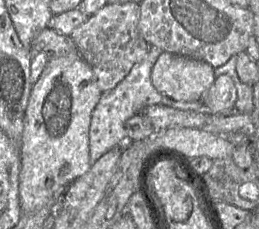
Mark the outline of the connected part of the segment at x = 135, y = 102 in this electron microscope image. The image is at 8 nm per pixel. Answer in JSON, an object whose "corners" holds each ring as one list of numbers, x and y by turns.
{"corners":[[151,46,147,56,142,61,136,63,129,74,115,88,102,92,99,102,92,112,89,129,90,165,93,165,115,146,124,144,127,141,125,122,131,117,140,114,148,106,164,105,177,108,178,110,196,111,203,114,206,114,206,111,211,111,202,101,175,101,156,90,152,84,151,72,162,52,160,48]]}

